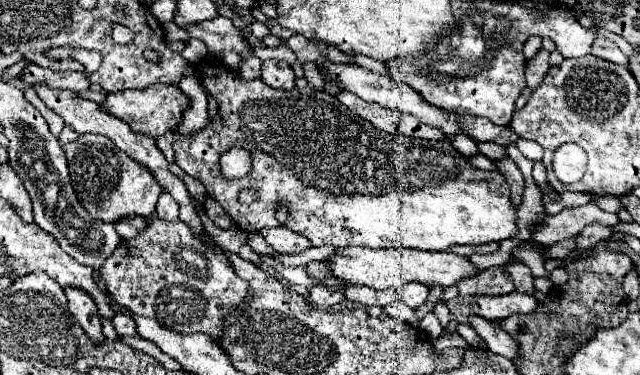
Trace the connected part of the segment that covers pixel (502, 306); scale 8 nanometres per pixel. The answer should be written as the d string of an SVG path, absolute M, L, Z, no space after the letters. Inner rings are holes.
M509 293L509 295L497 295L497 297L489 297L489 295L475 295L471 299L471 309L475 311L475 315L483 317L483 319L491 319L491 321L499 321L517 313L529 313L537 307L537 299L533 295L523 295L523 293Z

